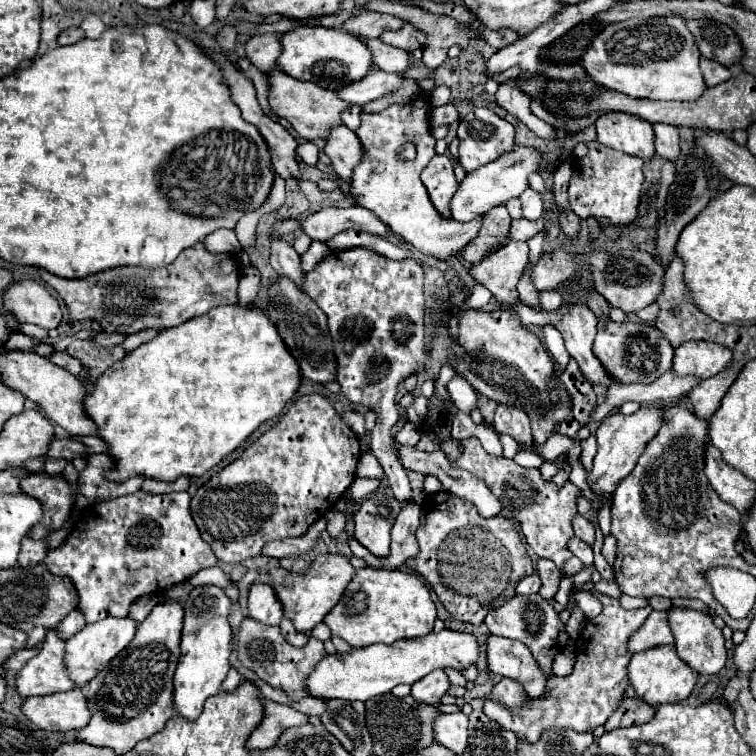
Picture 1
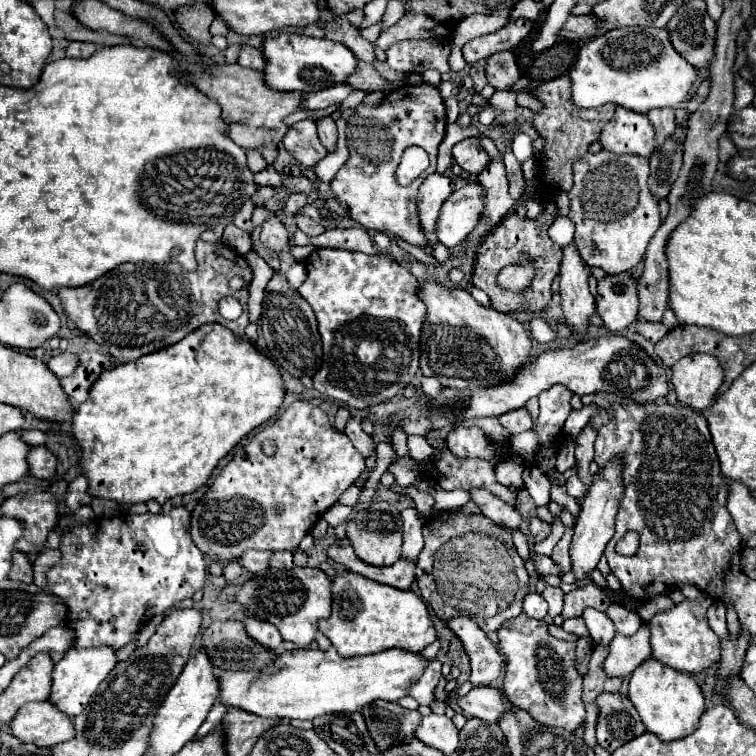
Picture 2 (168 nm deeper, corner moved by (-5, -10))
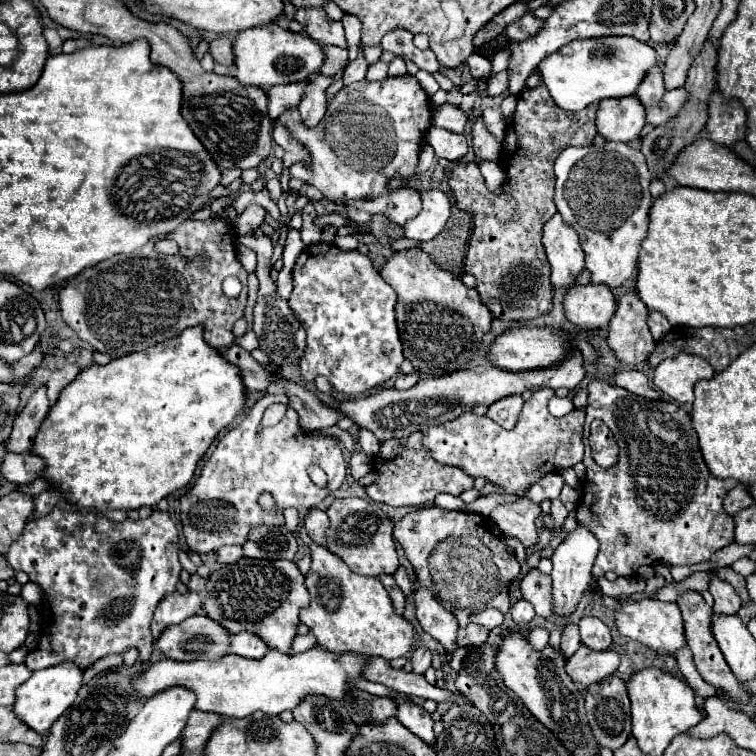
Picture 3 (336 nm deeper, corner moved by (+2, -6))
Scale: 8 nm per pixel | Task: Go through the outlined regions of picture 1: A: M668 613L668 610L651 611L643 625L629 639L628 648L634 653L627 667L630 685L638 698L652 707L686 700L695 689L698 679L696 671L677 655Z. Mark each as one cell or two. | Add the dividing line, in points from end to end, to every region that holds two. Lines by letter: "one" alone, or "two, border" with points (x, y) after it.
A: two, border (673, 644), (667, 643), (651, 646), (634, 653)

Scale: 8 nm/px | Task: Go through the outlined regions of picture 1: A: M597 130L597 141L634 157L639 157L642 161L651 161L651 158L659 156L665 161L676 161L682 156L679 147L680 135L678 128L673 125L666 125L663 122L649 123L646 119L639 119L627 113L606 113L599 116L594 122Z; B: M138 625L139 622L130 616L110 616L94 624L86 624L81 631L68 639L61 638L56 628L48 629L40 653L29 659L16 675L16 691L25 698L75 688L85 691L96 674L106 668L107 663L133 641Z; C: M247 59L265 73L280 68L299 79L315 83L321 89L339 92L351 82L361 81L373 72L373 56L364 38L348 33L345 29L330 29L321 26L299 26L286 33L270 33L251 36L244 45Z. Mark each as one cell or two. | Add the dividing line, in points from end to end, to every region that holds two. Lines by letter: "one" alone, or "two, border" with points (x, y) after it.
A: two, border (654, 124), (653, 144), (656, 155)
B: two, border (67, 639), (63, 662), (66, 665), (67, 674), (76, 687)
C: two, border (282, 35), (280, 37), (282, 51), (276, 60), (278, 67)

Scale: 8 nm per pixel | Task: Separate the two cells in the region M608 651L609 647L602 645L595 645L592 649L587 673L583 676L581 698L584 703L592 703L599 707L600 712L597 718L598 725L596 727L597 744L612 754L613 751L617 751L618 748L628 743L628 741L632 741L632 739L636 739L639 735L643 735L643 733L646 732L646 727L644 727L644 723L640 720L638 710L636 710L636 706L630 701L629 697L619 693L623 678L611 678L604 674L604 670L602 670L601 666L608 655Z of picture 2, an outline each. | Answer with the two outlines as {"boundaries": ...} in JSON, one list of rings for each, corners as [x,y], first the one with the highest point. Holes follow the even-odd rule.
{"boundaries":[[[[595,645],[591,651],[591,658],[587,673],[583,676],[582,701],[595,704],[596,696],[607,693],[619,692],[623,683],[621,677],[608,677],[602,670],[602,662],[608,655],[609,647]]],[[[619,692],[603,693],[596,696],[599,707],[596,740],[610,754],[646,732],[636,706],[629,697]]]]}

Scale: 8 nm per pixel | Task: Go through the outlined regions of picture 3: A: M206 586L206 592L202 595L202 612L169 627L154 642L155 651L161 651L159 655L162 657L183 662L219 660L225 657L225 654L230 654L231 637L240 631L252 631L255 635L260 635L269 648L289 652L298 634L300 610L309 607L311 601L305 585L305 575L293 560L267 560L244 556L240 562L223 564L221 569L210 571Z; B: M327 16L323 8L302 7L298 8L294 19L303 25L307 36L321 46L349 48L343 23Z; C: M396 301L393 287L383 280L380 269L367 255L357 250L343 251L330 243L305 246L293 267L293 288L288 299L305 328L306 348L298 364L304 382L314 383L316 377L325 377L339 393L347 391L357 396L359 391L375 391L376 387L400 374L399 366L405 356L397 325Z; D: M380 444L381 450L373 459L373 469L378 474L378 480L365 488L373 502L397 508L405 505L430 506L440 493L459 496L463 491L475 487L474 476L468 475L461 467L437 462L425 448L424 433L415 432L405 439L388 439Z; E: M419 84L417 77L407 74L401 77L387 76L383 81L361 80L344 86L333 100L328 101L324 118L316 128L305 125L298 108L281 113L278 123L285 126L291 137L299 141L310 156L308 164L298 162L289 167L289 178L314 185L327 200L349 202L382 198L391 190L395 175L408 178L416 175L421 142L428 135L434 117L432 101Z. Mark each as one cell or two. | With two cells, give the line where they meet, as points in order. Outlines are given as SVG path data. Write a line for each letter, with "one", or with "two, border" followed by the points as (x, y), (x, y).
A: two, border (202, 612), (215, 618), (232, 634)
B: one
C: one
D: one
E: one

